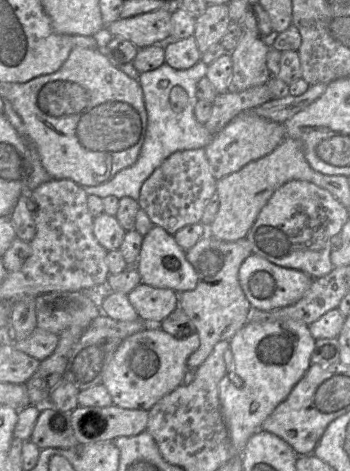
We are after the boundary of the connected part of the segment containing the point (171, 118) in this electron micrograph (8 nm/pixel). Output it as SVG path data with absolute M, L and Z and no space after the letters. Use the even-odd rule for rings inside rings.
M201 60L186 70L176 70L164 62L155 70L139 74L138 82L143 90L147 113L147 130L138 159L133 165L120 170L107 182L83 187L87 195L96 195L101 199L113 195L118 199L130 197L138 201L143 183L172 153L180 150L205 148L210 143L215 134L211 134L204 124L198 122L194 114L198 101L196 87L199 80L206 76L207 68L208 65ZM174 86L182 87L188 95L187 104L180 112L175 112L169 101L169 94Z

